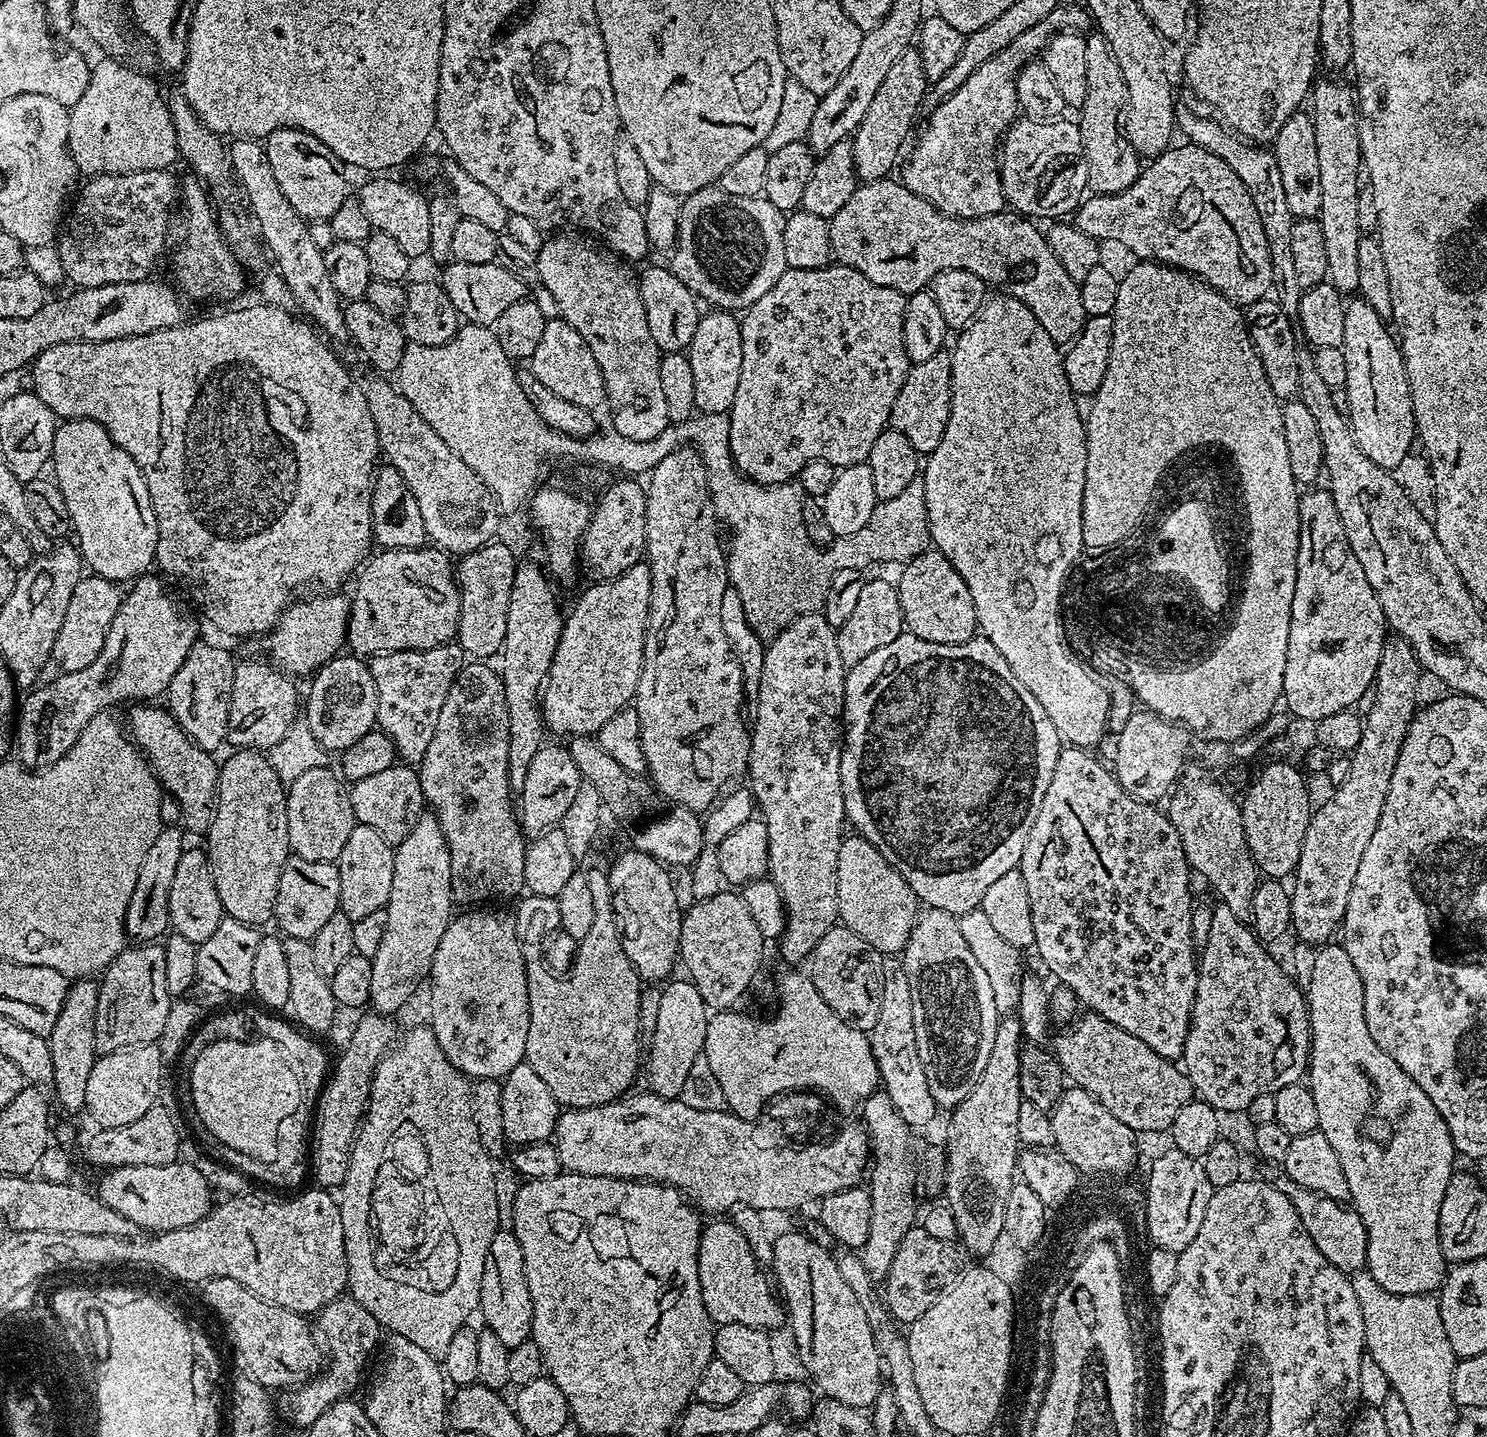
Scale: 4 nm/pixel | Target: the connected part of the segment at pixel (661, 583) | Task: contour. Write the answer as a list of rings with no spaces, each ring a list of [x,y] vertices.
[[[695,447],[673,449],[673,452],[665,451],[658,466],[646,476],[644,551],[652,589],[644,635],[644,661],[634,707],[640,723],[646,776],[652,787],[669,804],[681,804],[694,813],[704,814],[720,800],[735,776],[743,777],[747,773],[750,732],[740,713],[740,703],[746,700],[742,672],[721,627],[721,609],[726,605],[724,595],[729,595],[730,585],[726,552],[716,538],[718,521],[708,496],[708,474]]]

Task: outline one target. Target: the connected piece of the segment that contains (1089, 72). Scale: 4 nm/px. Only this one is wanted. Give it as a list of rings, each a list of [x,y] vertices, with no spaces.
[[[1099,34],[1089,35],[1086,39],[1086,102],[1078,110],[1078,123],[1082,134],[1082,146],[1086,154],[1088,167],[1088,186],[1093,193],[1111,194],[1121,192],[1140,177],[1142,171],[1141,157],[1136,155],[1130,142],[1122,131],[1122,117],[1124,115],[1124,99],[1126,98],[1126,84],[1122,82],[1122,72],[1118,70],[1118,62],[1110,50],[1110,46]]]

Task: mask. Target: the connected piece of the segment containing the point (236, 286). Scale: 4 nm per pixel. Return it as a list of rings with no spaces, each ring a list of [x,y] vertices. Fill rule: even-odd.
[[[199,183],[196,184],[188,184],[185,188],[183,185],[182,188],[182,208],[184,204],[188,211],[188,233],[180,249],[172,256],[171,279],[189,301],[232,300],[244,288],[244,272],[240,269],[242,264],[235,253],[228,249],[227,241],[220,234],[209,193]]]

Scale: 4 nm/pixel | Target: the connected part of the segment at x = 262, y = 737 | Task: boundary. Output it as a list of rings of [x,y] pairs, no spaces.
[[[261,660],[237,663],[234,670],[234,686],[230,686],[226,740],[236,750],[271,750],[298,719],[297,681],[288,673],[273,668],[271,663]]]

